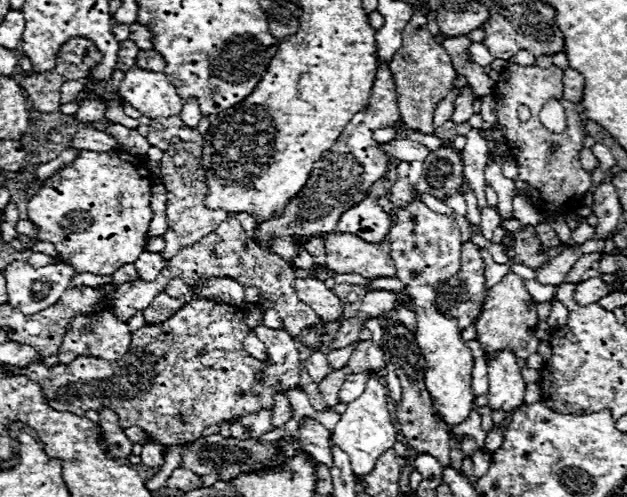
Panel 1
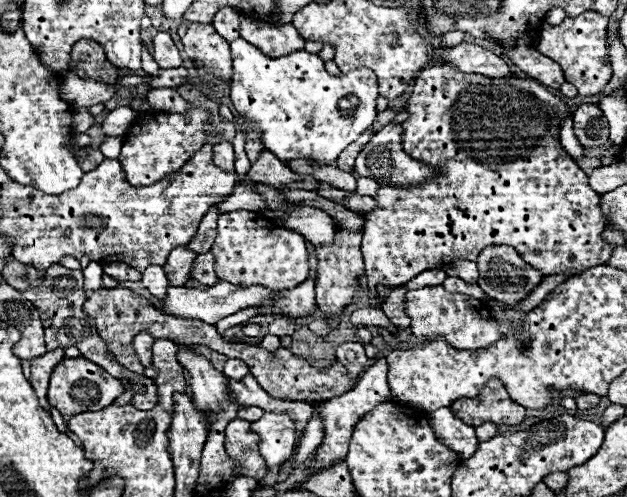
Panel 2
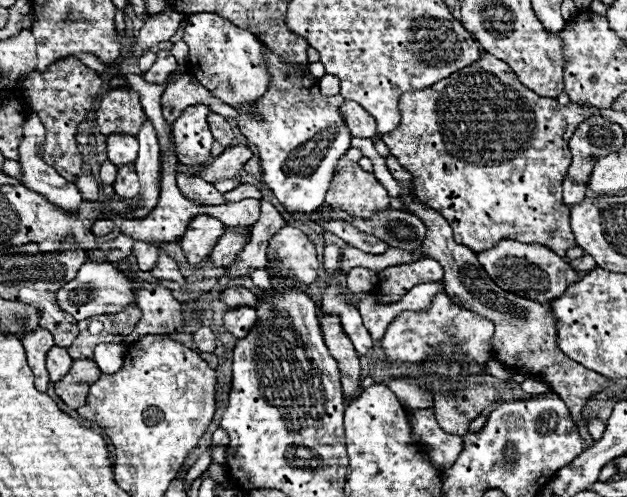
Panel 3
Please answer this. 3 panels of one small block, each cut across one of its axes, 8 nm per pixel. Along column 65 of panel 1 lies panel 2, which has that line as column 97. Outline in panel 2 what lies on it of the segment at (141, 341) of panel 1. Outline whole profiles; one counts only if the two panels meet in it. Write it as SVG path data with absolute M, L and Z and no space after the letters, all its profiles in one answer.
M64 358L52 372L48 386L48 402L50 406L60 410L64 420L70 420L80 412L96 412L102 410L104 406L110 406L122 392L124 392L122 382L110 376L98 364L86 358Z

